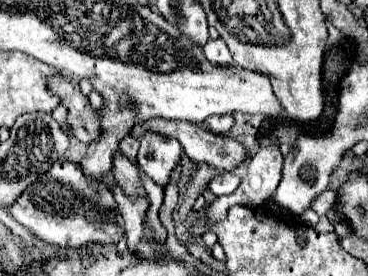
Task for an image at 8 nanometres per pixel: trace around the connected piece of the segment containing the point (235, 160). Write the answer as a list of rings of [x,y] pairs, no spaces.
[[[153,119],[153,121],[147,121],[145,125],[139,125],[132,129],[132,134],[135,138],[140,136],[140,133],[145,133],[145,129],[153,129],[155,133],[161,133],[165,137],[175,137],[183,151],[187,153],[187,157],[195,163],[207,163],[219,171],[235,171],[241,163],[247,161],[247,151],[245,147],[231,139],[229,135],[217,135],[217,133],[211,133],[207,129],[203,129],[201,125],[189,125],[187,121],[165,121],[165,119]]]

